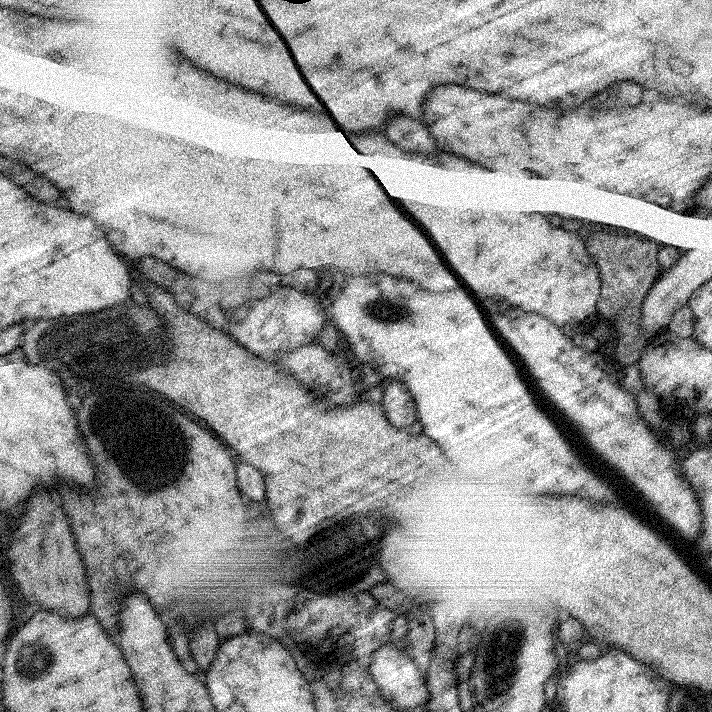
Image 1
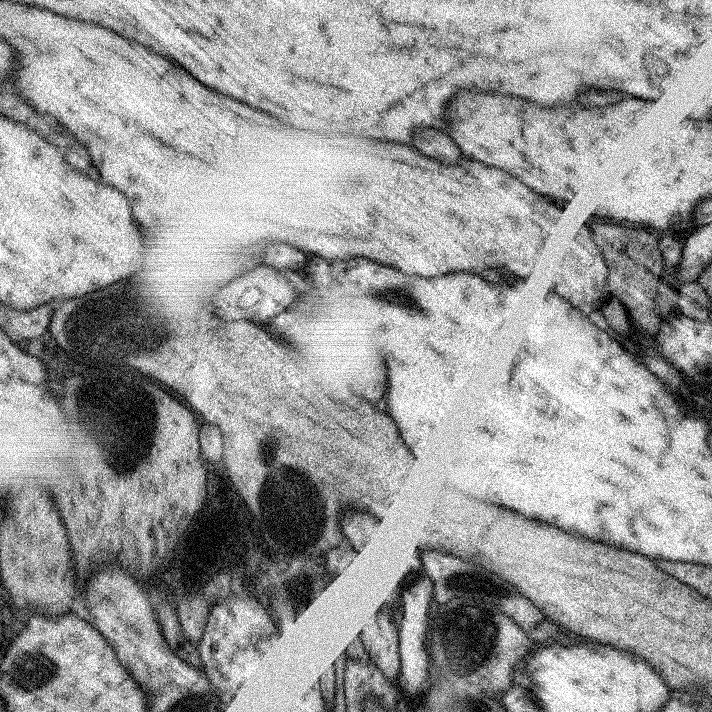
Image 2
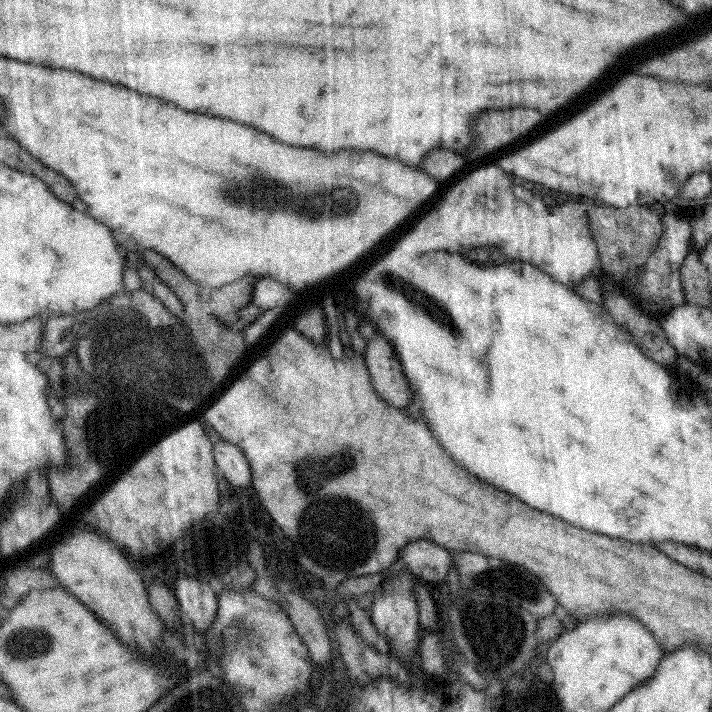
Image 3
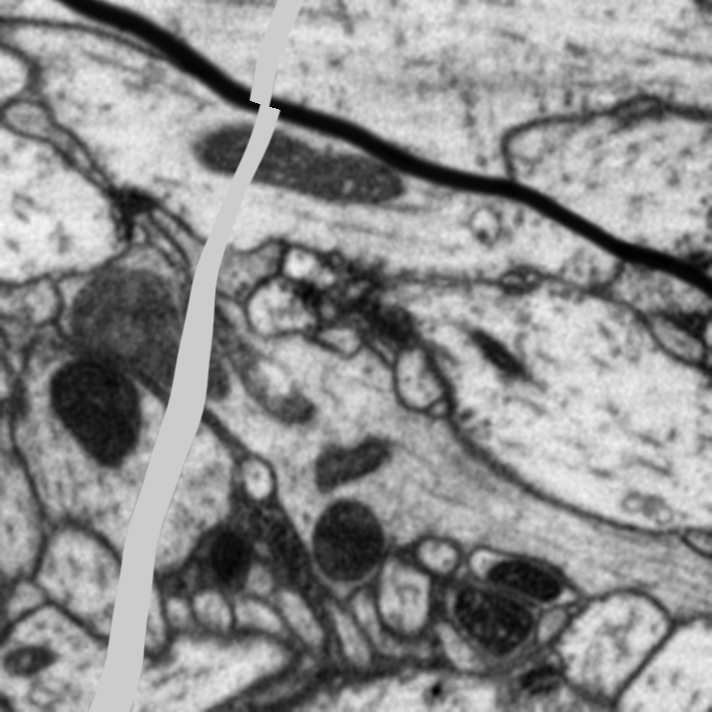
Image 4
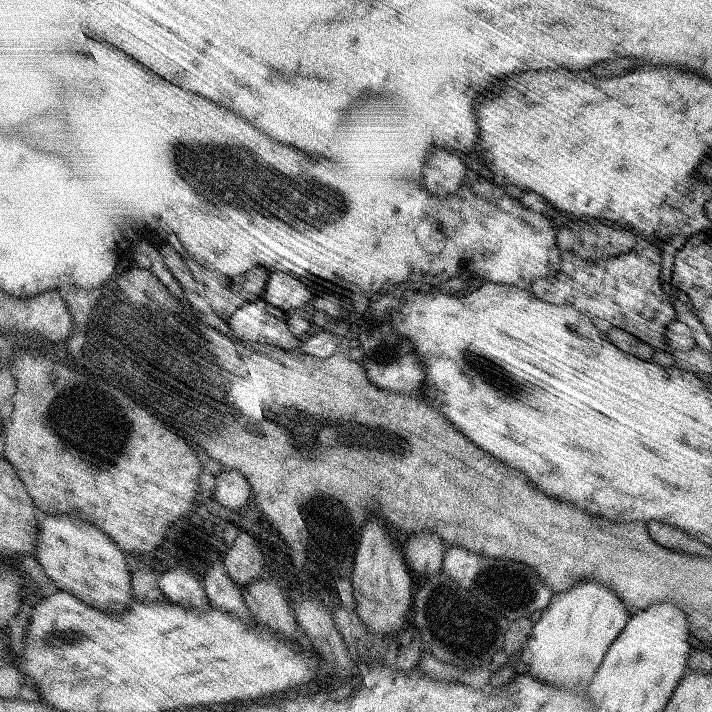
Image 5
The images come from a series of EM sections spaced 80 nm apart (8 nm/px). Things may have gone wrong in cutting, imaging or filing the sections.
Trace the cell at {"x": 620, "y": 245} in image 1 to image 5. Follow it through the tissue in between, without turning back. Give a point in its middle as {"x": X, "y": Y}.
{"x": 589, "y": 240}

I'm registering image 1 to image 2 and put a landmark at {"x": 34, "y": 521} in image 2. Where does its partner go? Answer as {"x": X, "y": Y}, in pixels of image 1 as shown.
{"x": 40, "y": 516}

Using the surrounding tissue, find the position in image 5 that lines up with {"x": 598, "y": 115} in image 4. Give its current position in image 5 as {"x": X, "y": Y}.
{"x": 568, "y": 75}

